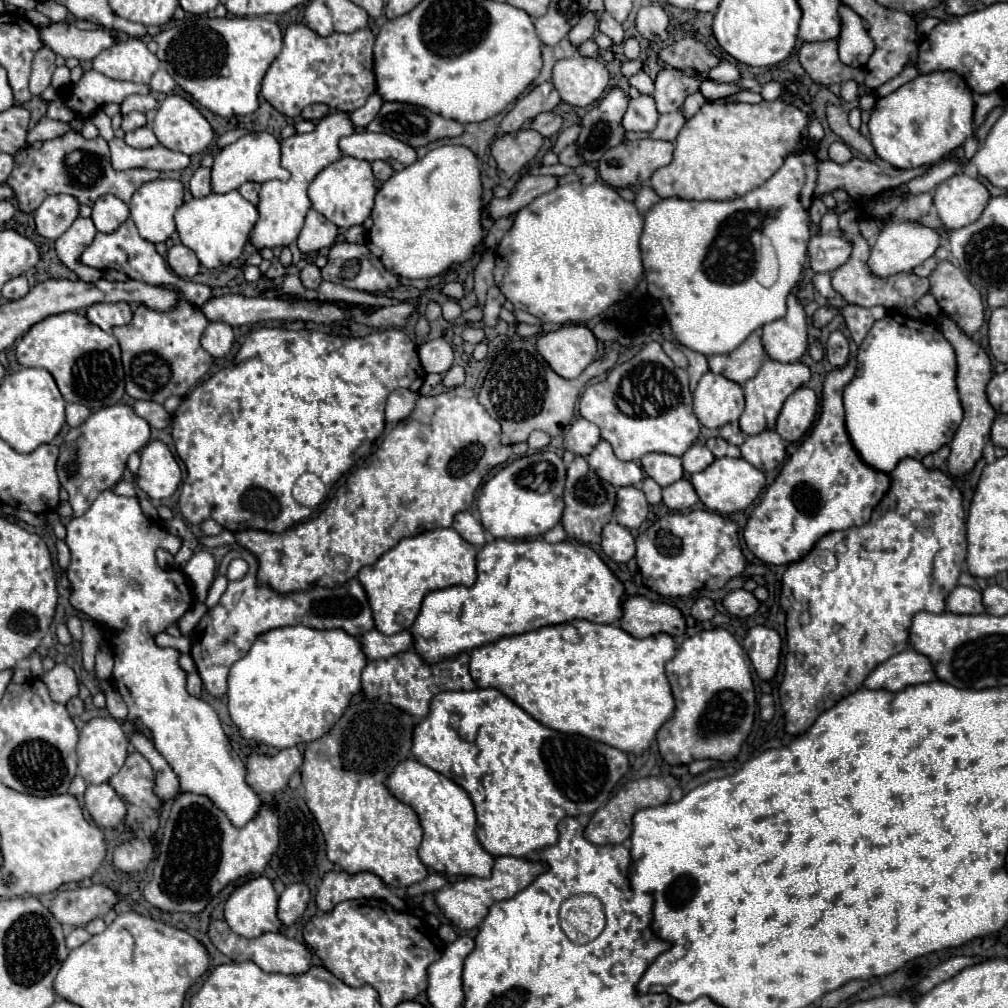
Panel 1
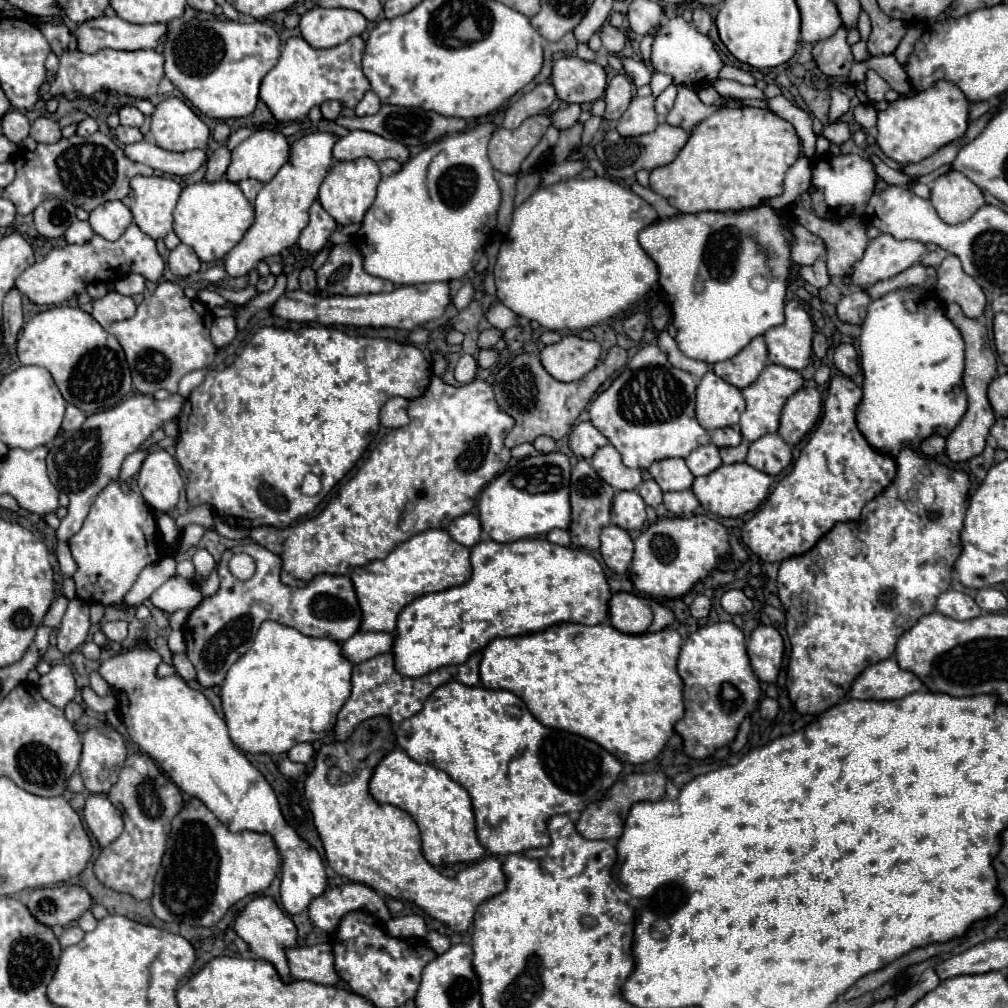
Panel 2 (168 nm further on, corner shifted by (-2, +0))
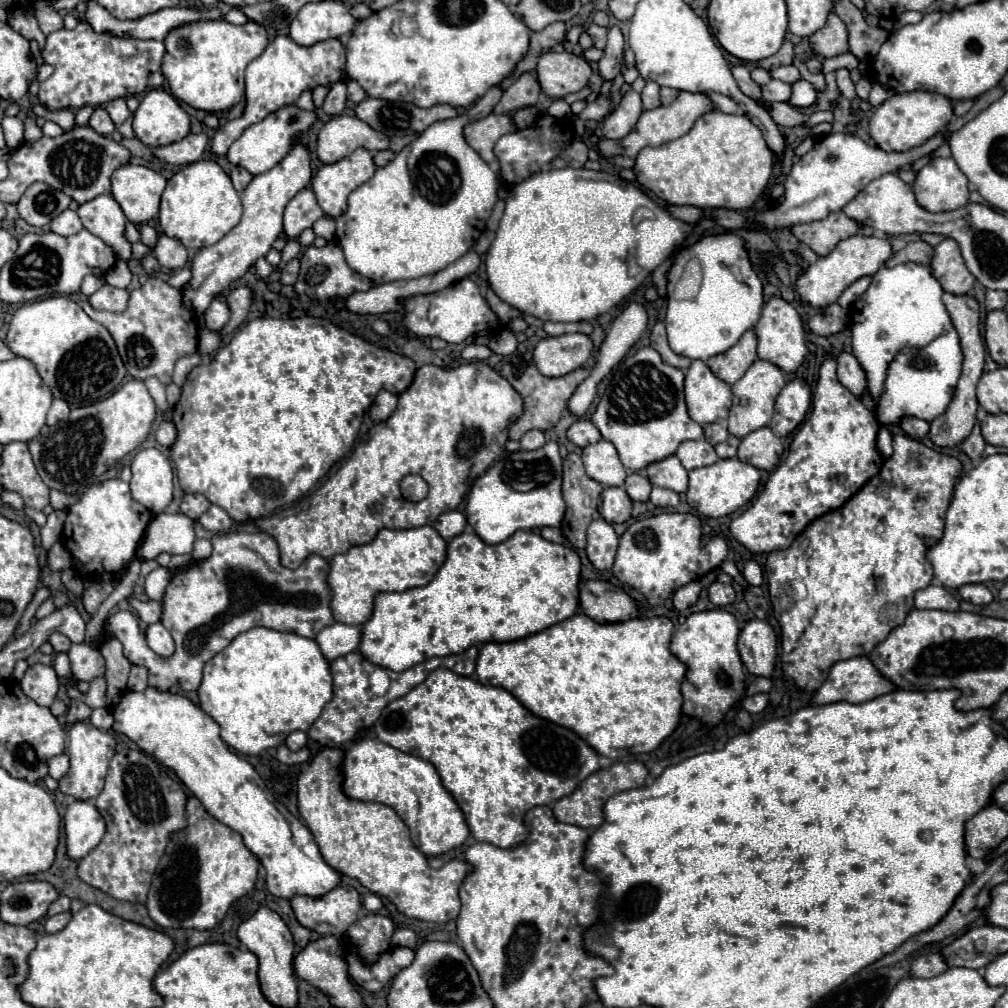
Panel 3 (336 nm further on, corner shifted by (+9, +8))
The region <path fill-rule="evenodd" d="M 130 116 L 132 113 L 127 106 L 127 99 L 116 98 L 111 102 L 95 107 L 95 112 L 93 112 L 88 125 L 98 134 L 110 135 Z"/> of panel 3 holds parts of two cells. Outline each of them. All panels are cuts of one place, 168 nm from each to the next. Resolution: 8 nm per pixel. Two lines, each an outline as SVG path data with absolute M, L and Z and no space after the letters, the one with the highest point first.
M116 98L115 100L111 100L111 102L104 103L101 107L108 112L113 120L113 124L117 127L125 122L128 117L132 116L127 106L127 99L124 98Z
M101 106L95 107L95 112L93 112L88 125L92 127L93 130L96 130L98 134L103 135L110 135L117 128L117 126L113 124L113 120L110 118L108 112Z

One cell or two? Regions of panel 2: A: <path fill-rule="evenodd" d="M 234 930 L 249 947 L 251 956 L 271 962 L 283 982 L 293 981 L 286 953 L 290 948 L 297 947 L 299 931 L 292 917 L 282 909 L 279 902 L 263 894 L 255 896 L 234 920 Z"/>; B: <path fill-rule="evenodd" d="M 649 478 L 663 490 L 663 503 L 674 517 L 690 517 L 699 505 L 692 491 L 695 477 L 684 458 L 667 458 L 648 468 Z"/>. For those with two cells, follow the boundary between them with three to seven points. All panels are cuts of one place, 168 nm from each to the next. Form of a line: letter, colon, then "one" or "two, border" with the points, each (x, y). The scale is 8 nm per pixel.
A: one
B: two, border (691, 489), (665, 491), (663, 493)

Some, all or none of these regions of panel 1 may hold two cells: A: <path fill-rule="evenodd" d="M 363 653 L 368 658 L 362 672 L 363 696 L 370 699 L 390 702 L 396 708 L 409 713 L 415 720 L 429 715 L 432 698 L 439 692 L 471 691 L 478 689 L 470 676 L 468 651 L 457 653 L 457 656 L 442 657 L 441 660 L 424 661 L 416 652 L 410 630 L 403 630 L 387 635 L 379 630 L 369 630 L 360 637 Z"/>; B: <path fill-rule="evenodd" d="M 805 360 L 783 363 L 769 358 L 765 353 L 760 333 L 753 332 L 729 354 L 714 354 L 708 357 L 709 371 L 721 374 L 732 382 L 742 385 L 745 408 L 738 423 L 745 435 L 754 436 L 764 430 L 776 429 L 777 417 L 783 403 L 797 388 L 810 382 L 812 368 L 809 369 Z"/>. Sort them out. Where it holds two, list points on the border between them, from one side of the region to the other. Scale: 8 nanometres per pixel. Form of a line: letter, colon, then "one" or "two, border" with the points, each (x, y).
A: two, border (412, 648), (395, 655), (370, 659), (368, 661)
B: two, border (767, 356), (762, 361), (756, 374), (741, 384)

